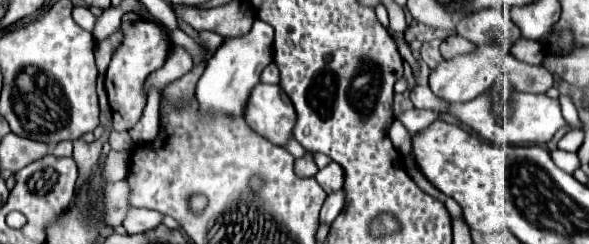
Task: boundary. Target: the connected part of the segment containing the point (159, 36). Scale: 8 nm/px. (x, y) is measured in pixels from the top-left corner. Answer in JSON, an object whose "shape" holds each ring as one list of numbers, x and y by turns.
{"shape":[[137,20,123,28,123,40,117,46,117,50,111,56,111,64,107,68,105,76,105,90,109,96,109,106,113,112,113,130,131,130,145,108,145,96,143,96,143,82,145,78,159,70,171,52,171,42,165,34,165,30,151,20]]}

